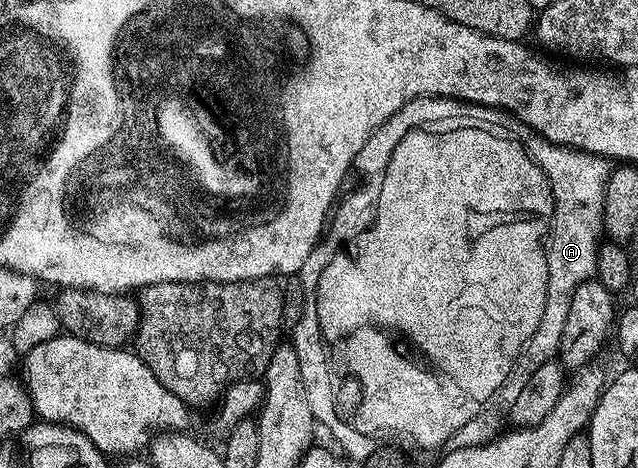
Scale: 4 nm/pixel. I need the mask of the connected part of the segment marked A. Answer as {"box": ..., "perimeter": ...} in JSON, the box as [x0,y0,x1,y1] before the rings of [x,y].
{"box":[326,97,610,407],"perimeter":[[[416,97],[405,103],[397,113],[390,115],[390,119],[386,119],[382,127],[372,132],[370,139],[366,139],[362,154],[363,161],[365,160],[364,178],[345,201],[343,198],[335,206],[334,216],[326,229],[326,237],[332,241],[347,242],[368,228],[369,218],[376,208],[376,196],[382,187],[380,172],[388,164],[390,155],[394,155],[394,147],[398,147],[398,143],[402,143],[402,139],[406,139],[406,135],[413,129],[434,127],[437,126],[434,125],[436,123],[457,123],[462,127],[490,129],[520,142],[532,162],[544,172],[548,186],[552,188],[552,217],[548,221],[548,231],[544,238],[546,308],[542,310],[542,320],[539,321],[534,335],[530,335],[526,347],[522,347],[511,375],[495,396],[497,402],[501,401],[504,407],[510,407],[518,399],[518,395],[522,395],[526,379],[530,379],[530,375],[538,371],[544,361],[551,361],[559,354],[562,331],[566,328],[566,315],[570,315],[570,299],[574,299],[574,291],[578,291],[582,283],[591,281],[596,276],[596,232],[599,234],[604,226],[604,192],[610,165],[605,158],[597,157],[595,153],[582,153],[576,149],[565,149],[562,145],[551,145],[545,137],[539,137],[530,127],[515,120],[503,109],[471,105],[452,98]]]}

